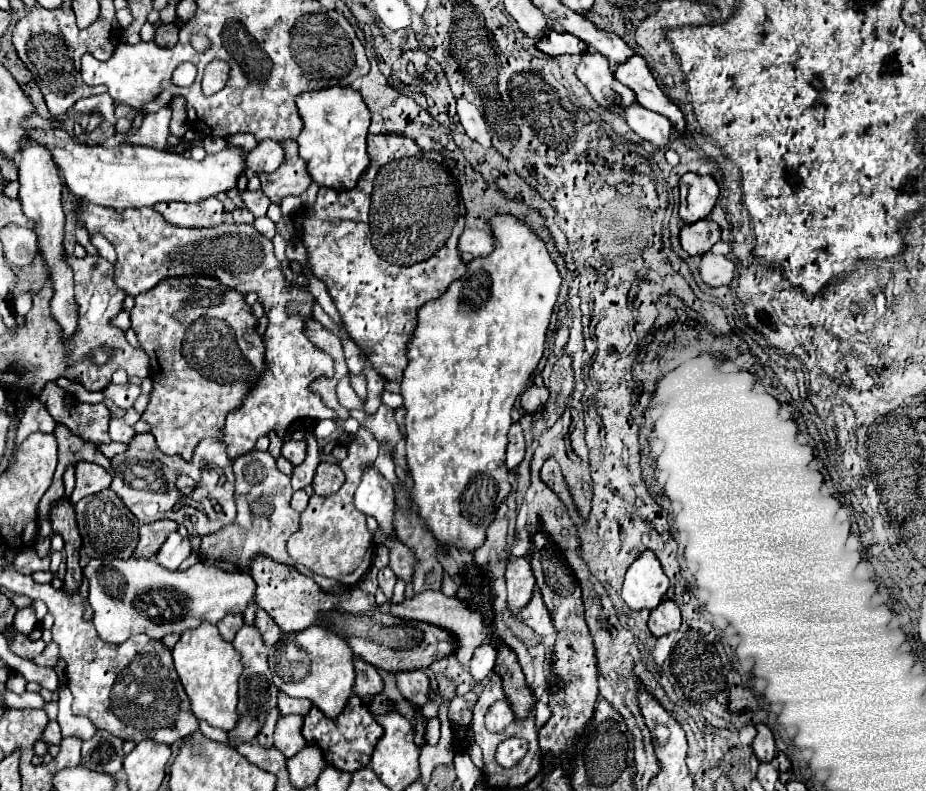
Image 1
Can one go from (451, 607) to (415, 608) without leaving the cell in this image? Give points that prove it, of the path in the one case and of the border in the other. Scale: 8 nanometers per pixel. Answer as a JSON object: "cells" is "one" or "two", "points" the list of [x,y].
{"cells":"one","points":[[433,613]]}

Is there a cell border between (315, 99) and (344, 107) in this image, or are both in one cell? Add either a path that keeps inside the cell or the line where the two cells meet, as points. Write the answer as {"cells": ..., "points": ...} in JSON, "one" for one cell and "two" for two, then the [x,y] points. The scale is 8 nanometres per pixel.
{"cells":"one","points":[[329,100]]}

